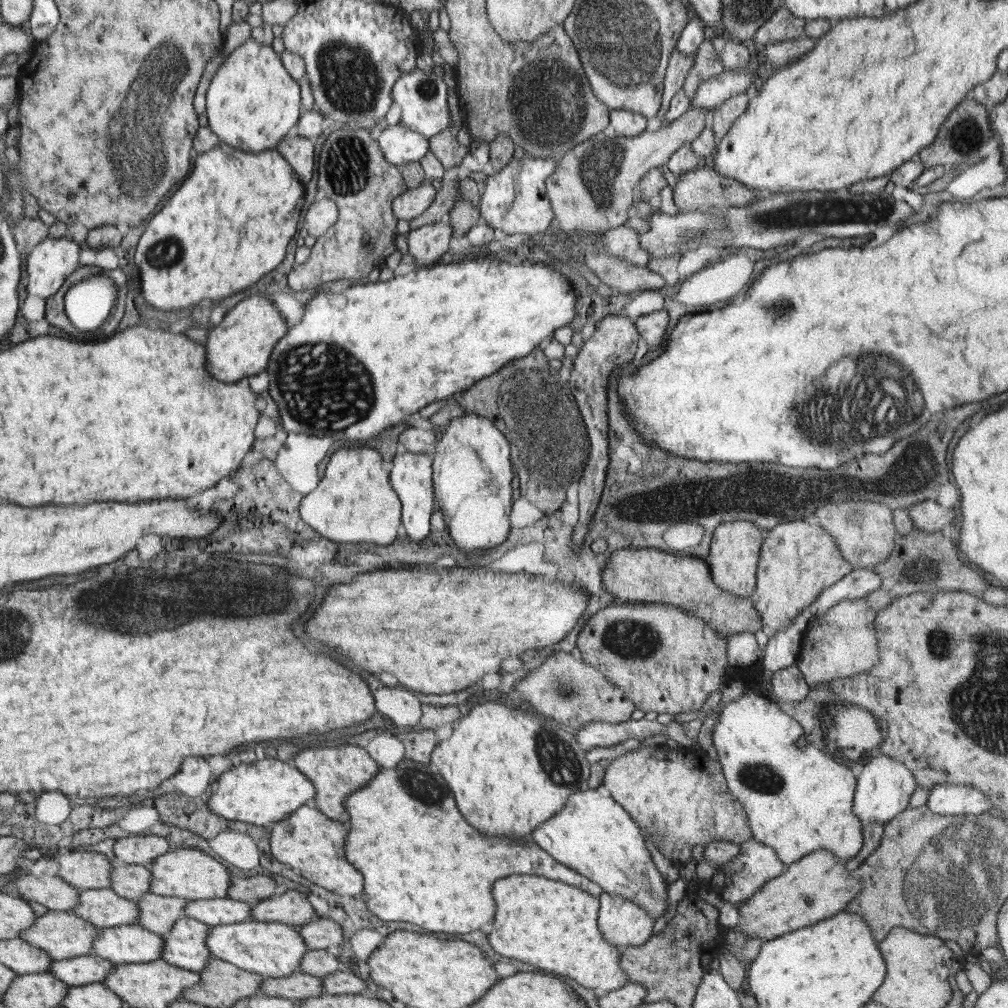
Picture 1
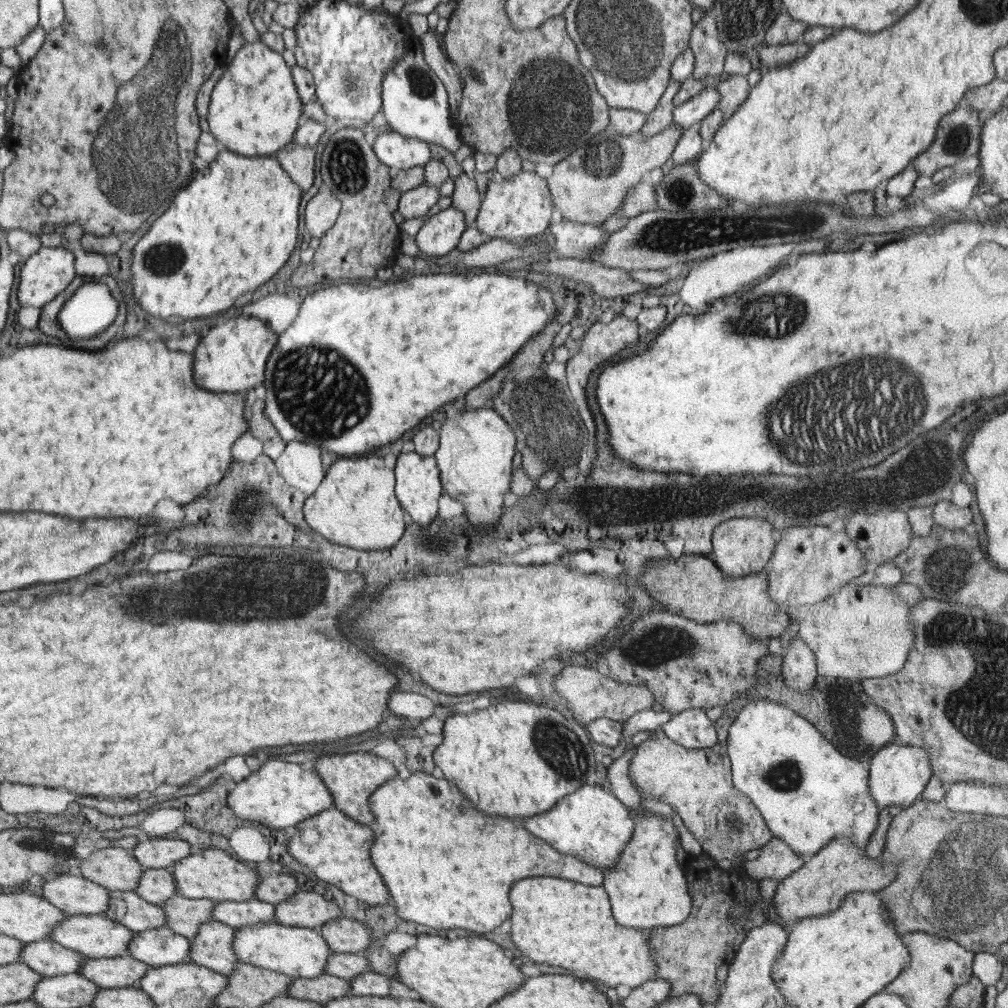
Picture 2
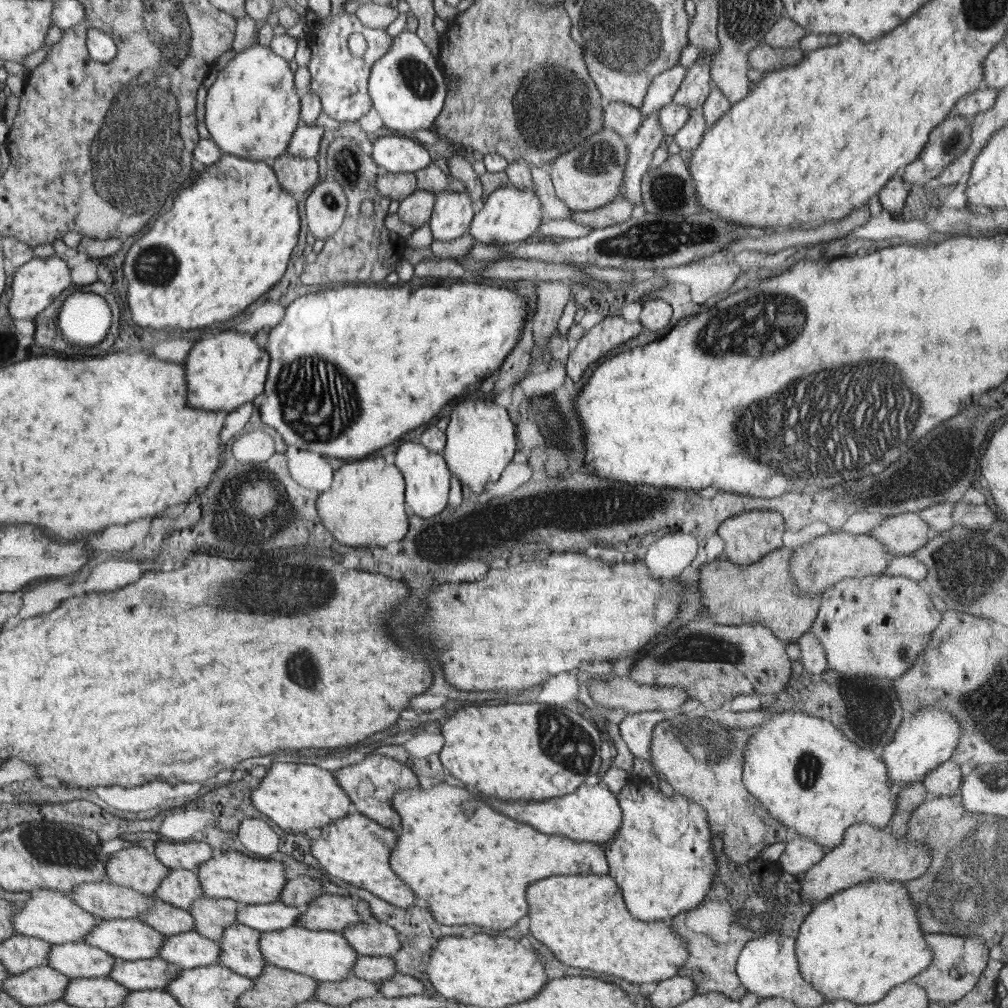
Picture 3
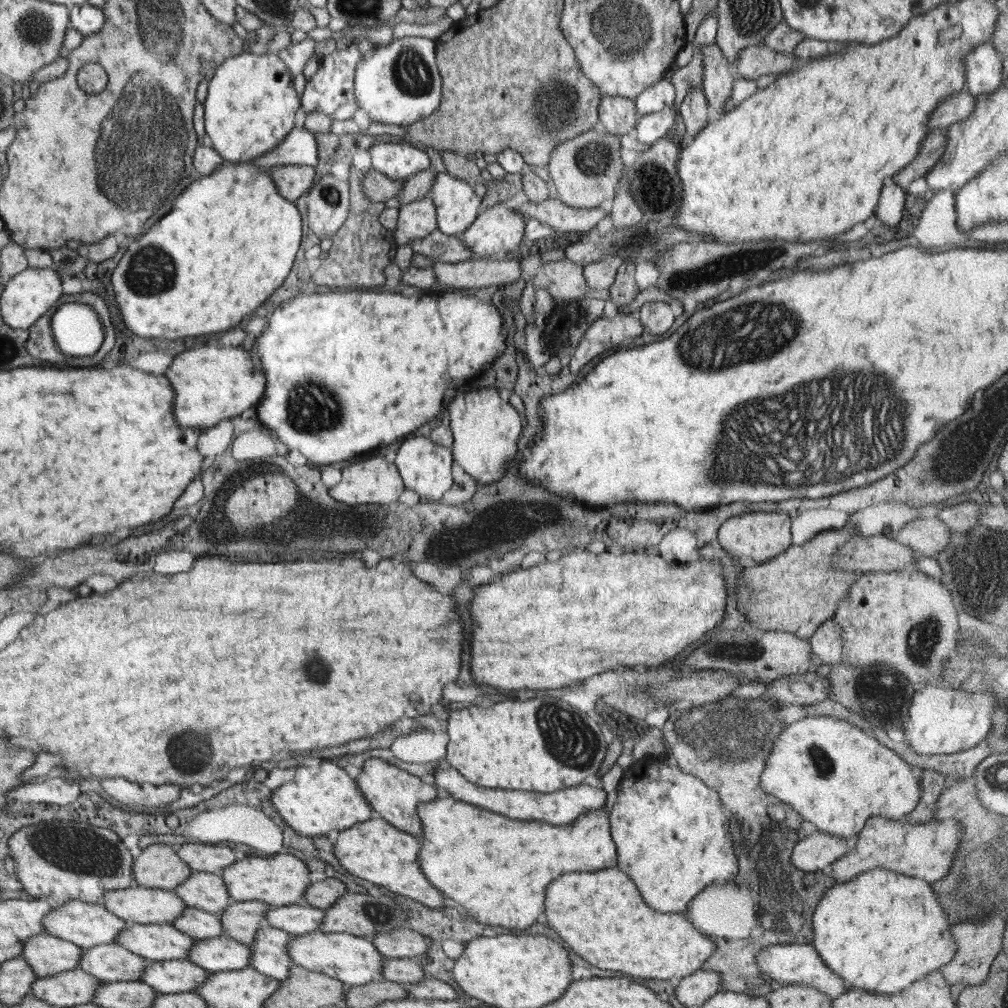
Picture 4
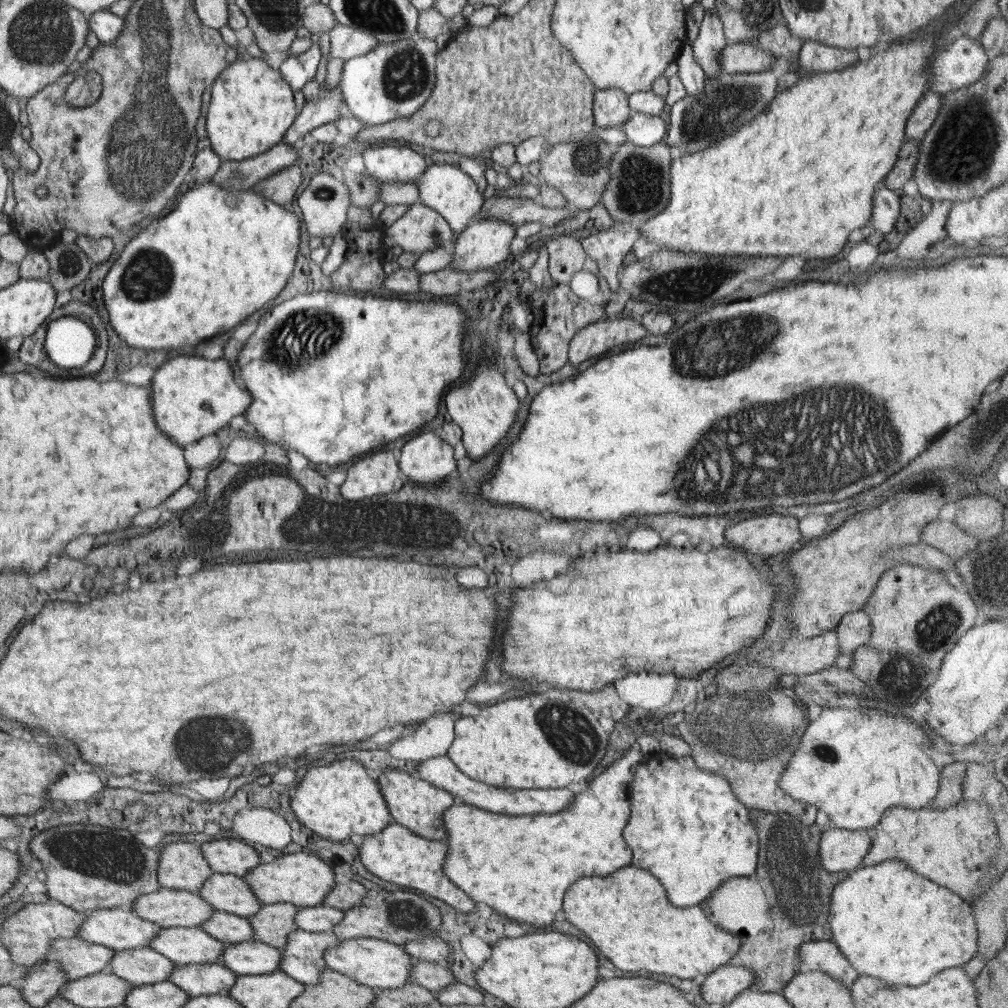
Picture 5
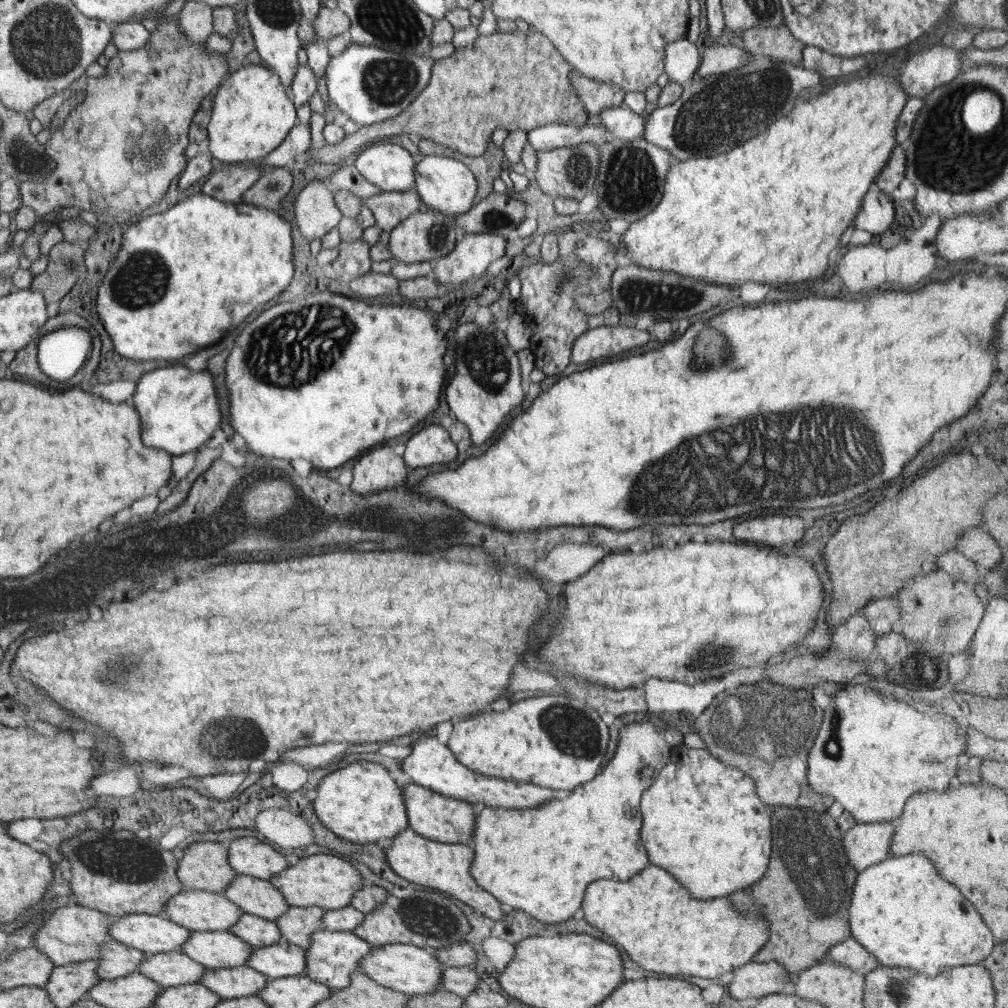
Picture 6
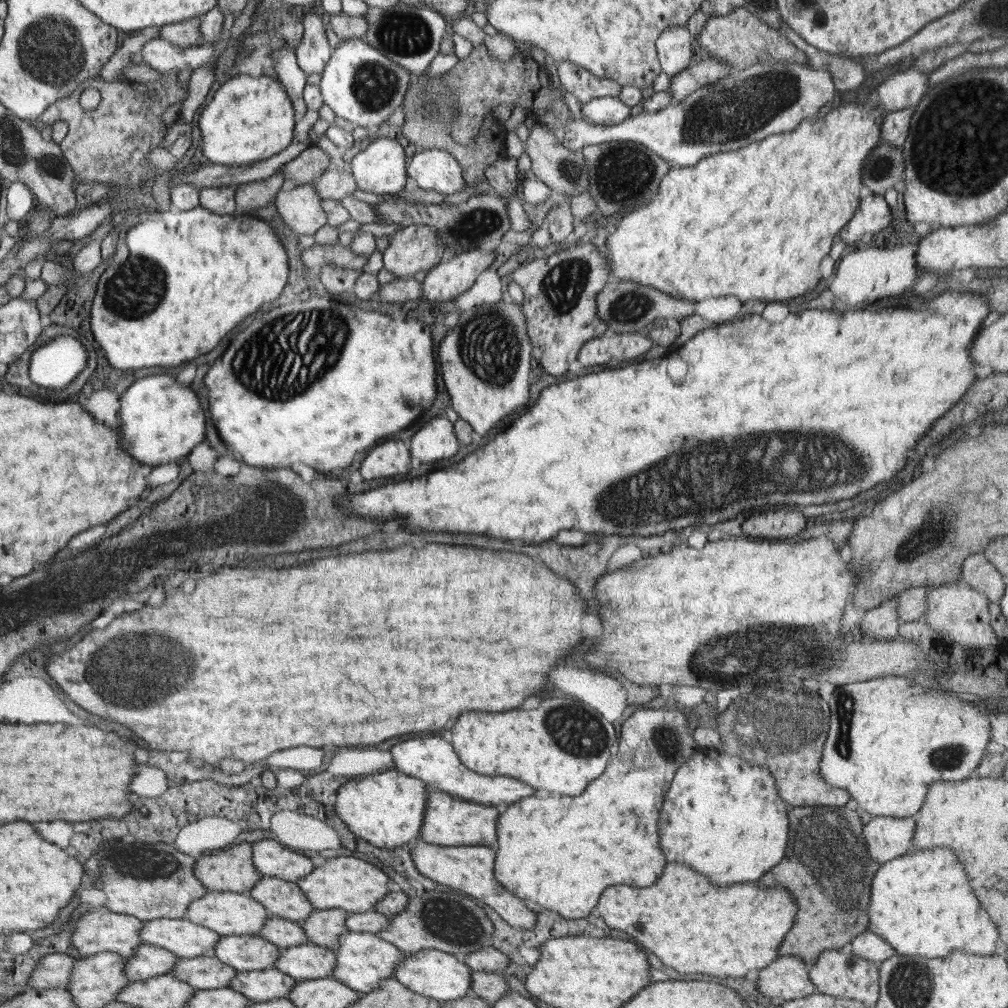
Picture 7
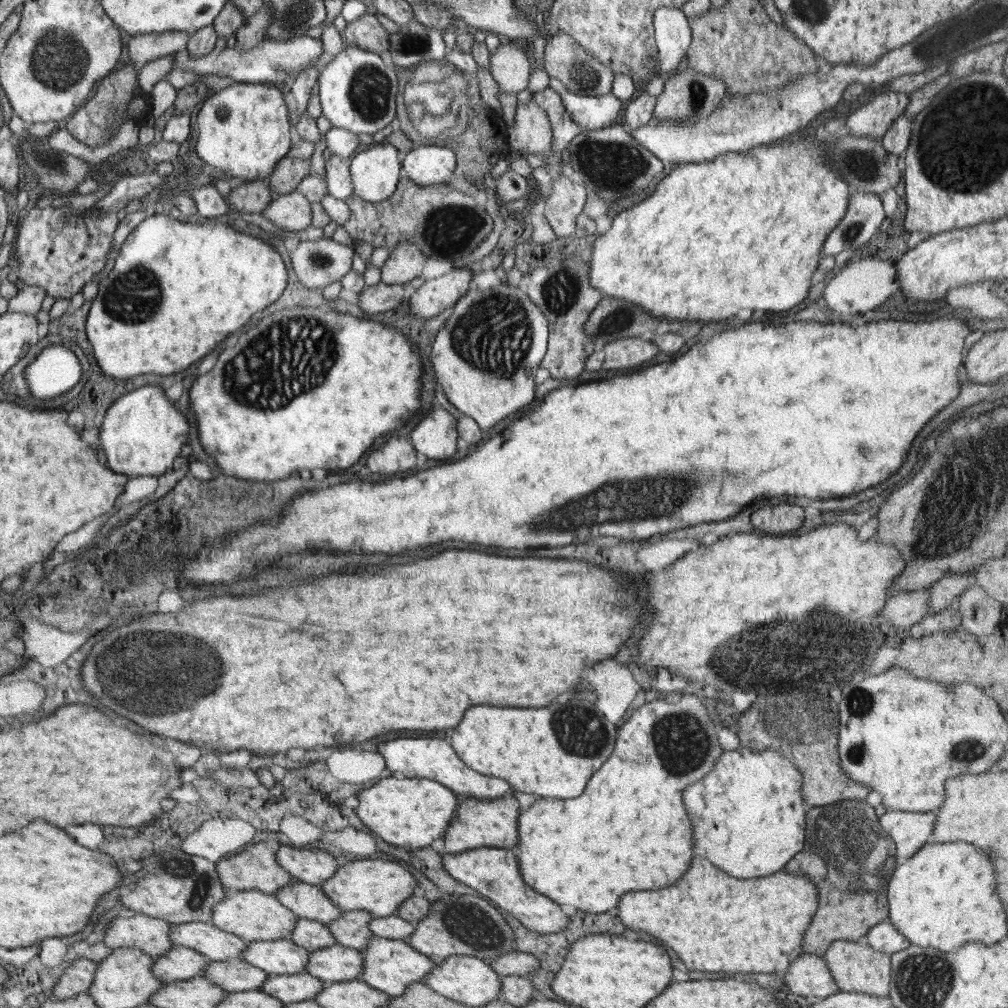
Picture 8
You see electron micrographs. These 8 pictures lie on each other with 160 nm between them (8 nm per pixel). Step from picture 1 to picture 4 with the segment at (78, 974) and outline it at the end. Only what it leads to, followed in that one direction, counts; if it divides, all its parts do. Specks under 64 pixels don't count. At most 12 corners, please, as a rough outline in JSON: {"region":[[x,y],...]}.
{"region":[[186,959],[154,961],[140,982],[160,994],[194,992],[210,972]]}

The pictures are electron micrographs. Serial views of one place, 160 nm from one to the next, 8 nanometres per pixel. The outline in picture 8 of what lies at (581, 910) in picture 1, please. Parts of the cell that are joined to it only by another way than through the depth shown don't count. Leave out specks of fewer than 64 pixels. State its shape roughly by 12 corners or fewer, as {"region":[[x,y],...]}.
{"region":[[694,858],[617,916],[690,971],[786,972],[819,905],[784,869]]}

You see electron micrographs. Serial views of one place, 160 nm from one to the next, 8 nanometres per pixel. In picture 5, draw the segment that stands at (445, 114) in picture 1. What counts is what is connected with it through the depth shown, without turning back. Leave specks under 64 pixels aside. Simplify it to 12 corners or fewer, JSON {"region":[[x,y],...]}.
{"region":[[382,41],[337,84],[365,126],[413,115],[435,85],[437,42]]}

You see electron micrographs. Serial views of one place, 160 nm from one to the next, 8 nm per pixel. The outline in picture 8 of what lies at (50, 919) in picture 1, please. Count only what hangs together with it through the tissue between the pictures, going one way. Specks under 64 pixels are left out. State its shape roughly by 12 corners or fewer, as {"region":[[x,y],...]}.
{"region":[[290,939],[249,943],[240,959],[274,976],[304,973]]}

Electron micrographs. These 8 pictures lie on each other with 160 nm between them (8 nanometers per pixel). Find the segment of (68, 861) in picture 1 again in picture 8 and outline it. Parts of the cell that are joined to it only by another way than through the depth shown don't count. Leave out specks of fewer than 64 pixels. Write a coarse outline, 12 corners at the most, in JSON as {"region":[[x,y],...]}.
{"region":[[263,842],[219,860],[227,892],[274,895],[296,880]]}

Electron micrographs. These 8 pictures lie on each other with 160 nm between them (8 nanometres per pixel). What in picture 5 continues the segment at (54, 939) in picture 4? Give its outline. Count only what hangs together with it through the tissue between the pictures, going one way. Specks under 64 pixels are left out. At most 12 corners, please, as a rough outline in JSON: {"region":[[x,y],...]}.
{"region":[[55,940],[45,961],[69,981],[107,972],[114,949]]}

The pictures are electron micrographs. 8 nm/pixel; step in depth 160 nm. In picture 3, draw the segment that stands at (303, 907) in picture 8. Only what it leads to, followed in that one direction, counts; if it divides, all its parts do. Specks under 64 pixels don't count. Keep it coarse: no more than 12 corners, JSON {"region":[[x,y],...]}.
{"region":[[196,870],[169,871],[154,896],[188,910],[205,892]]}

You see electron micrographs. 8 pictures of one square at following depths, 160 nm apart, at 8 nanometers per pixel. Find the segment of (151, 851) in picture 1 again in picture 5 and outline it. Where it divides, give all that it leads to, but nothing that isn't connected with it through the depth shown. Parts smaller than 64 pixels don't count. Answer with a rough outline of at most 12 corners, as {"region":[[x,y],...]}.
{"region":[[208,841],[201,849],[213,873],[242,877],[261,864],[252,845]]}

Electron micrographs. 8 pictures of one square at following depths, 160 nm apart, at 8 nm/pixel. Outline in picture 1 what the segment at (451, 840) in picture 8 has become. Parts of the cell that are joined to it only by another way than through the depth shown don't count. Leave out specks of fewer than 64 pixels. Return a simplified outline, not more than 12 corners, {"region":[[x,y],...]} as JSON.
{"region":[[358,745],[293,758],[315,786],[314,805],[347,823],[345,800],[381,770]]}

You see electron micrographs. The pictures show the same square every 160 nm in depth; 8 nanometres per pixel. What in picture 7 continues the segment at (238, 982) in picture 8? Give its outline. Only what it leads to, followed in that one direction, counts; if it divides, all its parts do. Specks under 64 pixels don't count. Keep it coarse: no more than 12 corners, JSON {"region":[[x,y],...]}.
{"region":[[212,955],[178,958],[168,974],[195,990],[228,987],[238,971]]}

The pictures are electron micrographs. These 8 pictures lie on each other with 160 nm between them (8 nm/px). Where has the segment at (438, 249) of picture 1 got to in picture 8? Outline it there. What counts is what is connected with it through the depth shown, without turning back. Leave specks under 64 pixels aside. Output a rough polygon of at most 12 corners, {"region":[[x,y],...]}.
{"region":[[451,146],[410,149],[401,162],[417,185],[448,183],[456,170]]}

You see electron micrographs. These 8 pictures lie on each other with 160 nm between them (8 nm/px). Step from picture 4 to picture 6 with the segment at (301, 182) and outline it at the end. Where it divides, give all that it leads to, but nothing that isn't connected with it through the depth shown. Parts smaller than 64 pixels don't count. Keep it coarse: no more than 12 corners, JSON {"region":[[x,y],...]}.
{"region":[[284,168],[266,170],[242,196],[276,211],[292,186]]}

